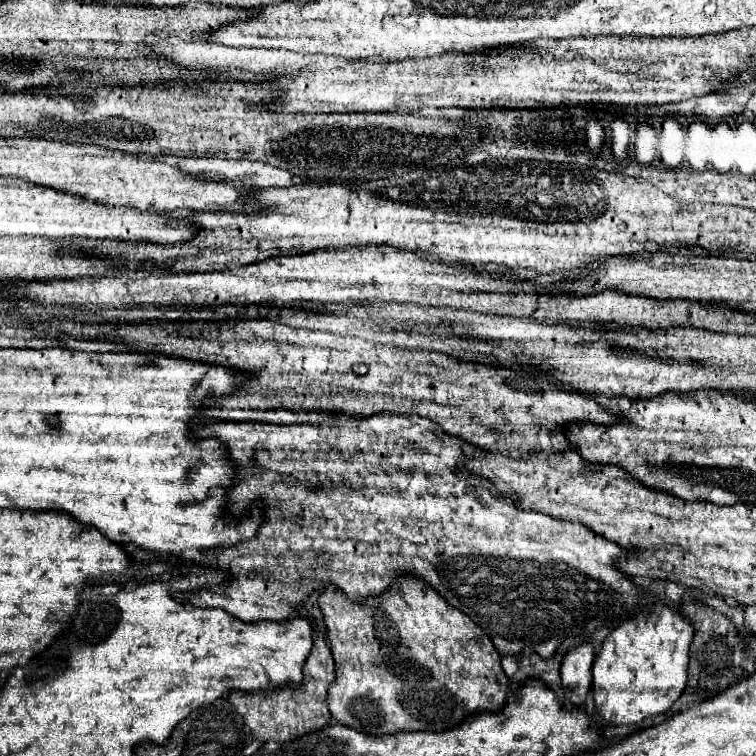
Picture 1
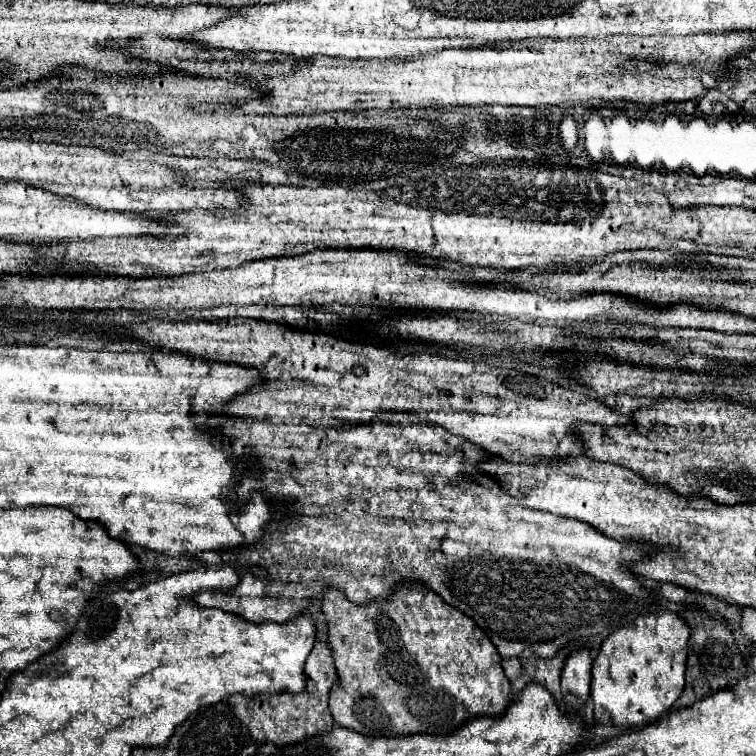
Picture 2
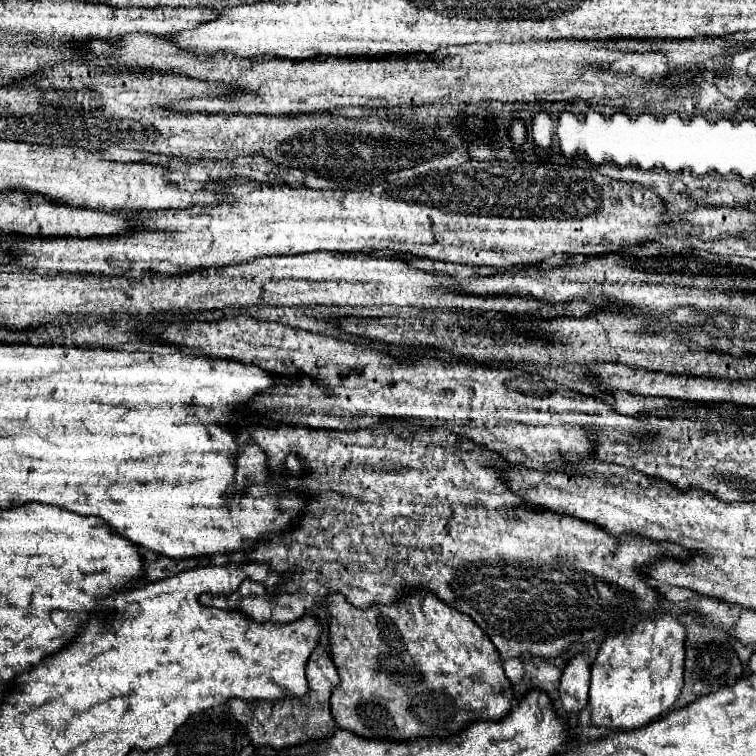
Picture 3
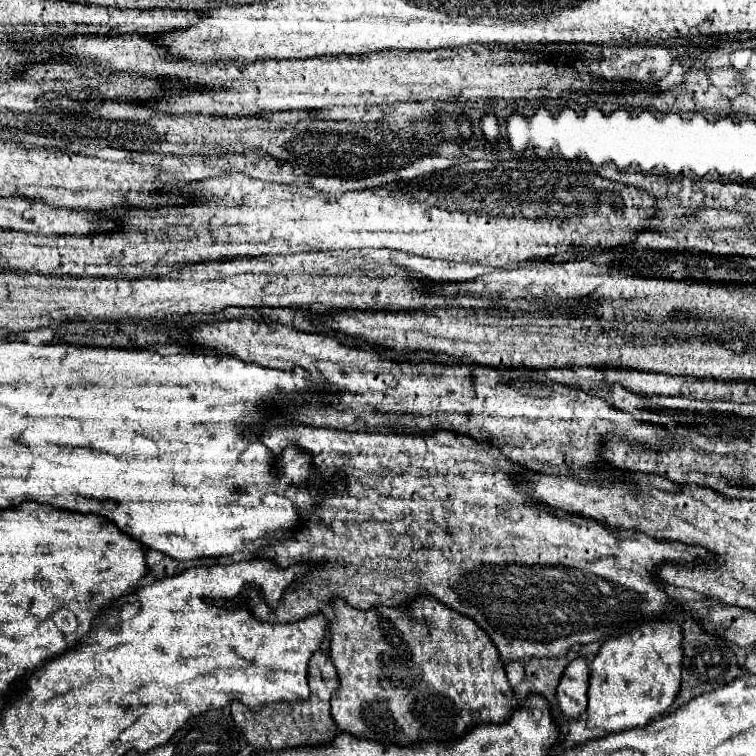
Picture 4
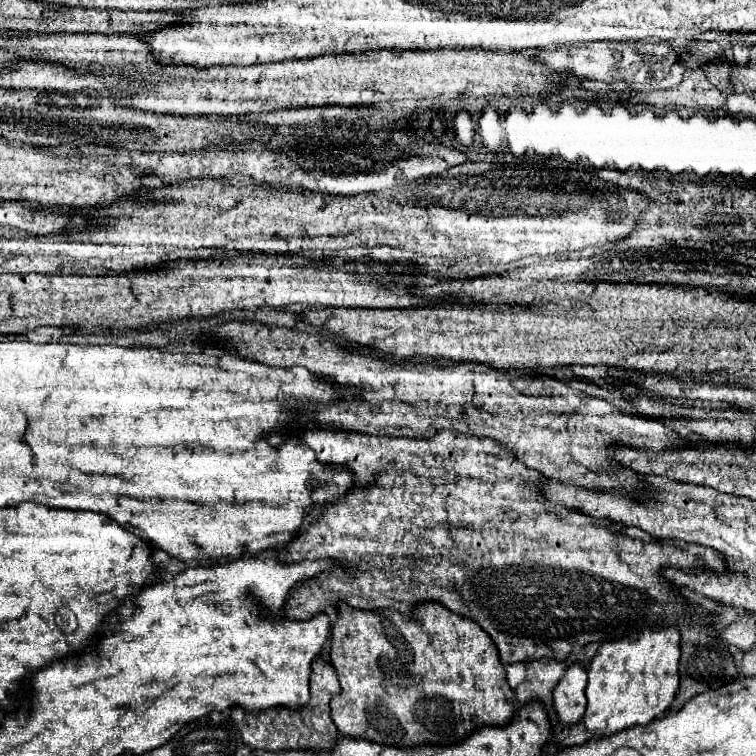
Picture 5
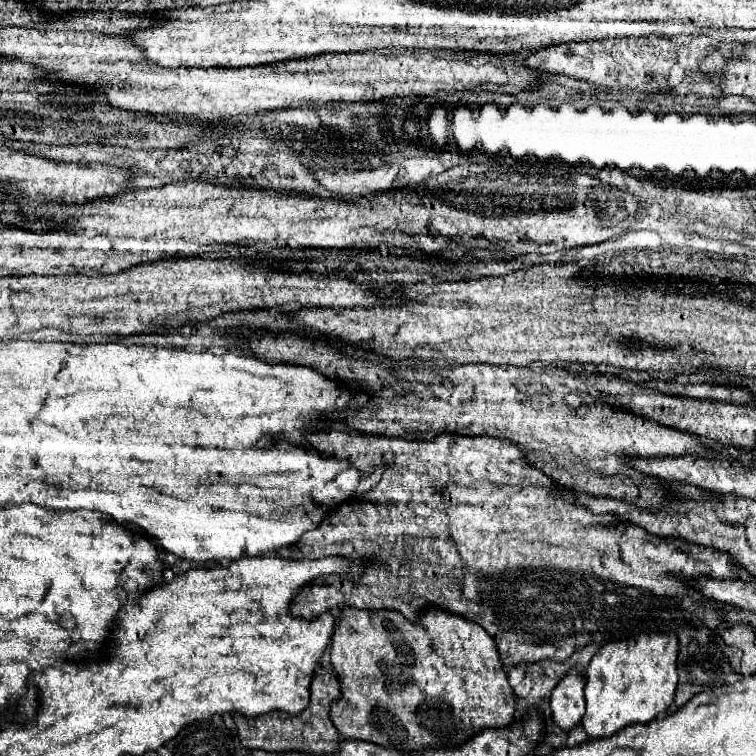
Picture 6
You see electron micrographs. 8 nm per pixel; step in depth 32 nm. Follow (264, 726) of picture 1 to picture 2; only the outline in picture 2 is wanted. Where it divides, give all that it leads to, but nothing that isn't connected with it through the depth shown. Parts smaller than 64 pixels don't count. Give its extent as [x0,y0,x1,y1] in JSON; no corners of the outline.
[230,642,338,744]

